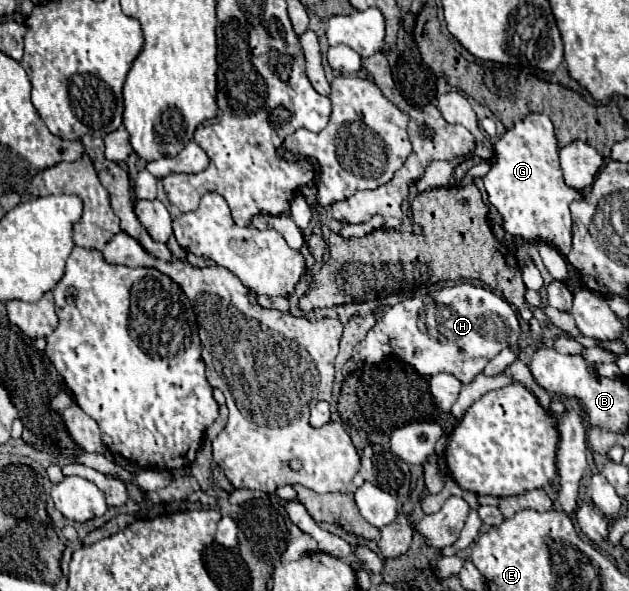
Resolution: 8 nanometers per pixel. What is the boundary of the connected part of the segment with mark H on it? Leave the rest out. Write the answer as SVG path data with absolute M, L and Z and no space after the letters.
M462 283L462 285L454 285L454 287L444 287L440 291L424 295L424 297L406 299L406 301L390 307L390 311L386 311L376 321L376 327L372 327L368 331L364 345L358 349L358 353L348 363L348 371L358 369L358 365L362 361L382 363L388 355L396 355L404 363L412 365L420 375L430 377L434 373L446 371L446 373L452 373L454 377L458 377L462 383L470 383L478 373L482 373L486 361L490 361L502 349L514 347L518 343L518 337L520 337L518 317L516 317L514 309L502 297L498 297L496 293L492 293L484 287Z

